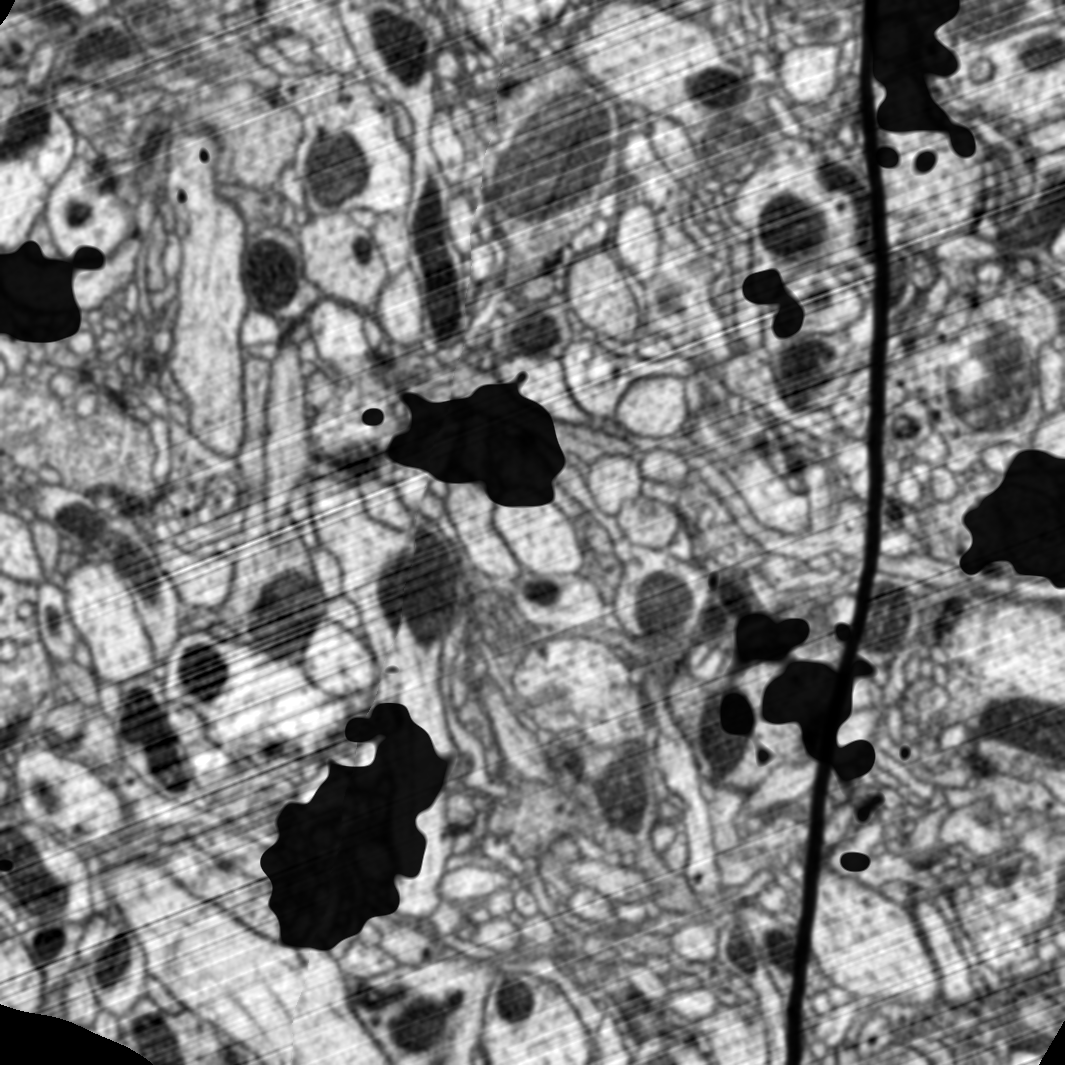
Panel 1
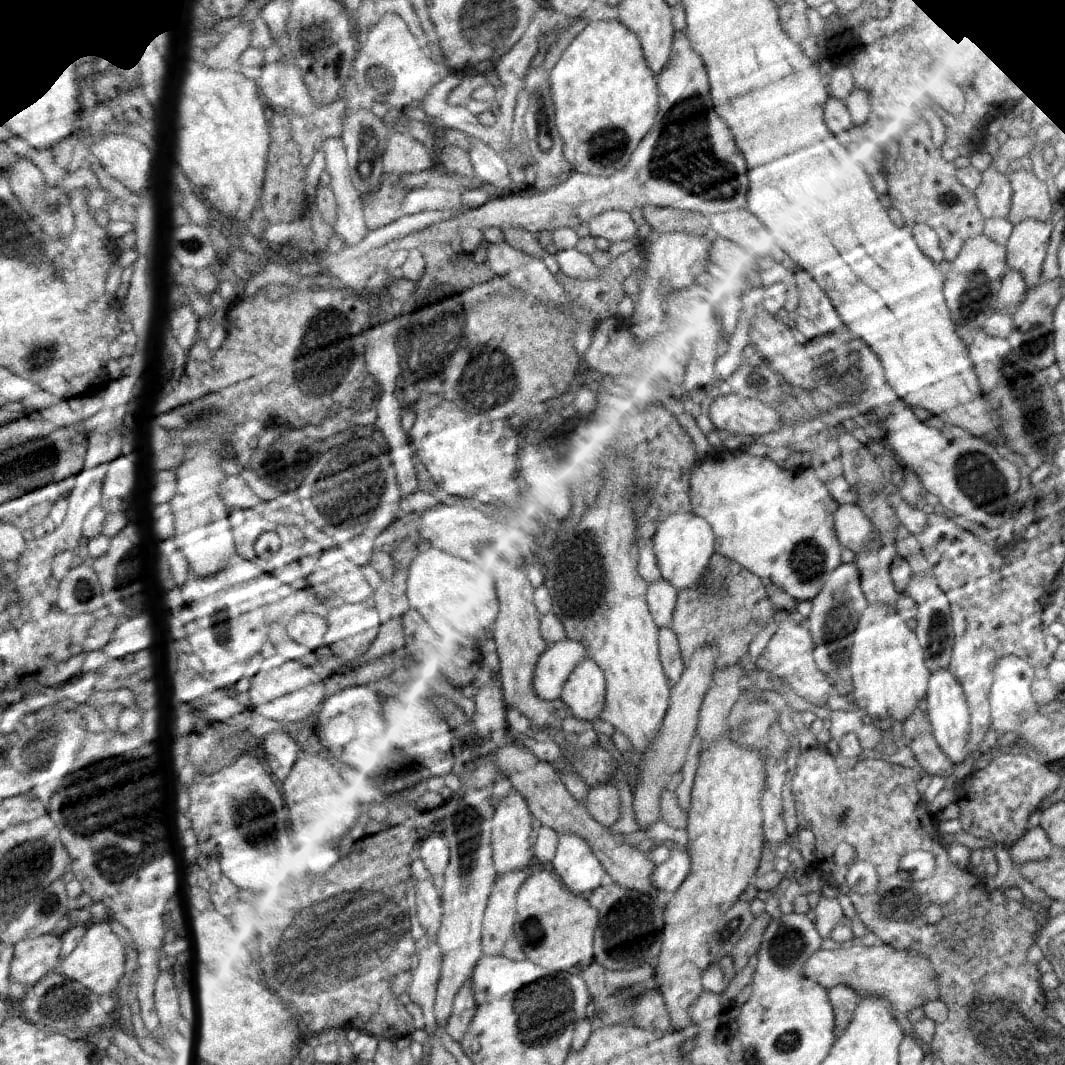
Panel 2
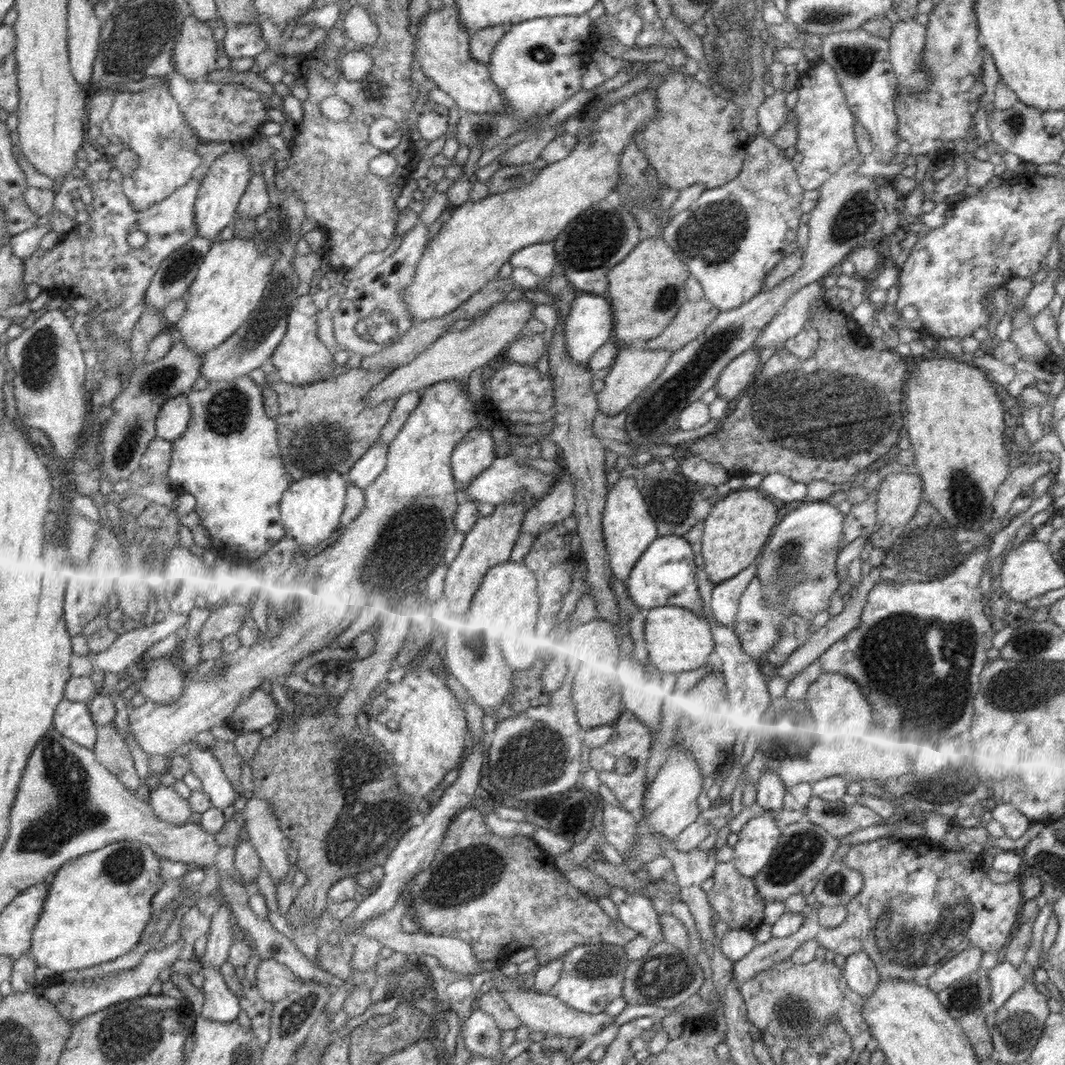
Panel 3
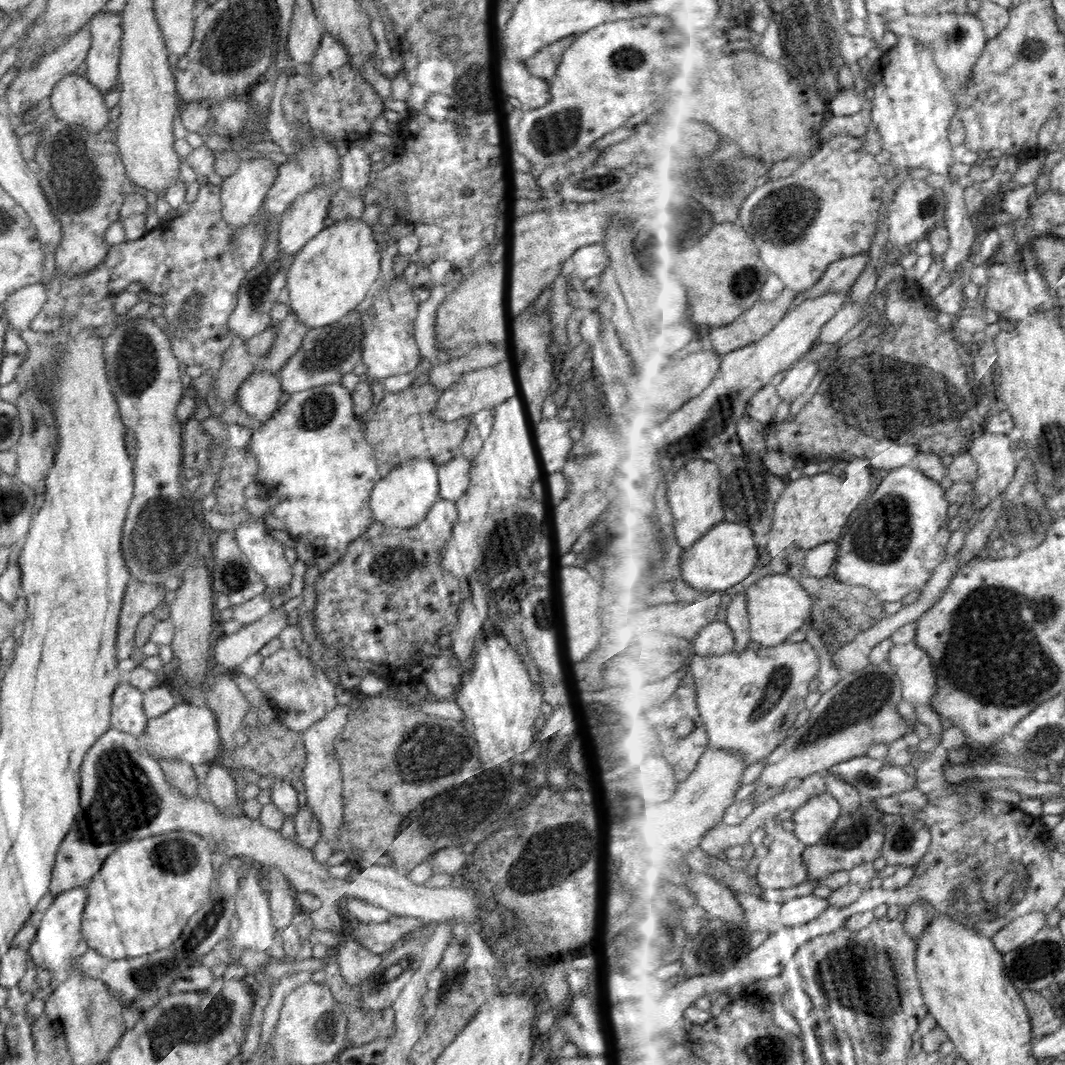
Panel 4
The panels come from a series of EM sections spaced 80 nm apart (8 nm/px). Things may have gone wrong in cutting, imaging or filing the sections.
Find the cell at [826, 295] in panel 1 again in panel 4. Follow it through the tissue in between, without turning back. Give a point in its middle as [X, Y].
[911, 664]

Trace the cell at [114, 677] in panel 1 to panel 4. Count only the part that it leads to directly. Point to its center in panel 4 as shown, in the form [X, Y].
[328, 279]

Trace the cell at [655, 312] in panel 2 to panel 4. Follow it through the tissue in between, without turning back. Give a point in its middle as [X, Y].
[186, 733]

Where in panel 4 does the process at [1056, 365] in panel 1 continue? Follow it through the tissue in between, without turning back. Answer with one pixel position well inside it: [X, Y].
[1012, 935]

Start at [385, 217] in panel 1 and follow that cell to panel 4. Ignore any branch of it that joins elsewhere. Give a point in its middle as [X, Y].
[758, 321]

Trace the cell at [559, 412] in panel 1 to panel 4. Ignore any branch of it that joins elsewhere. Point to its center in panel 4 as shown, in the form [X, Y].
[694, 497]

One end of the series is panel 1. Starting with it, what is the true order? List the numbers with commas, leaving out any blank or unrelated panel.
1, 3, 2, 4

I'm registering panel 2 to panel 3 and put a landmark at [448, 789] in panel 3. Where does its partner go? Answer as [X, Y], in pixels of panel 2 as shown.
[397, 413]

